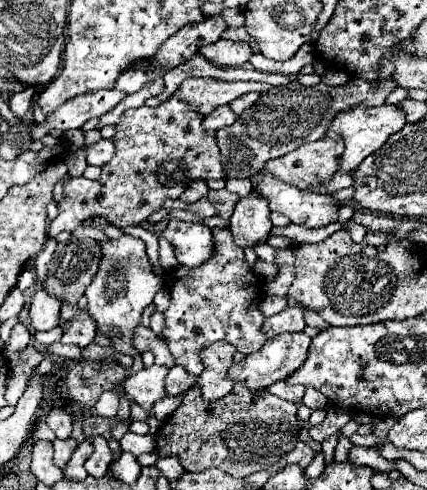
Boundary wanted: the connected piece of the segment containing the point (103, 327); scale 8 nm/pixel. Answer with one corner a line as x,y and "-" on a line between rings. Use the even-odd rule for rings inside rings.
125,234
117,240
111,240
111,238
99,240
97,244
101,250
101,262
99,262
97,276
85,290
85,296
89,300
87,312
97,322
97,332
103,332
107,336
107,340
111,342
113,352
107,352
97,342
91,342
89,346
83,348
83,358
117,362
117,358
115,358
117,354
127,354
127,356
137,354
137,348
133,346
135,328
139,326
143,310
153,302
153,296
161,290
163,280
153,274
147,252
145,252
145,242
141,238
-
113,328
117,328
119,332
113,334

